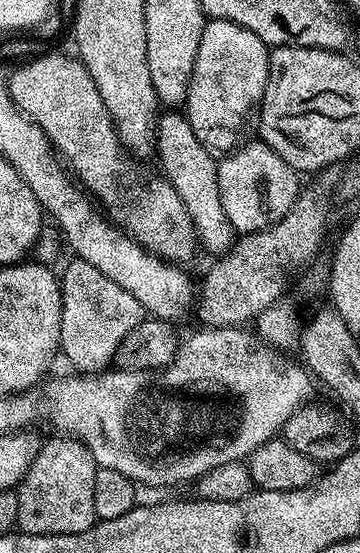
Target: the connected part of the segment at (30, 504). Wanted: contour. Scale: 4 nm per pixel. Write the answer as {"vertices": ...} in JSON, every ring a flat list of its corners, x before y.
{"vertices":[[72,436,45,441,21,480,18,496,18,520,21,534,77,534,96,525,94,512,94,476,96,461,87,446]]}

